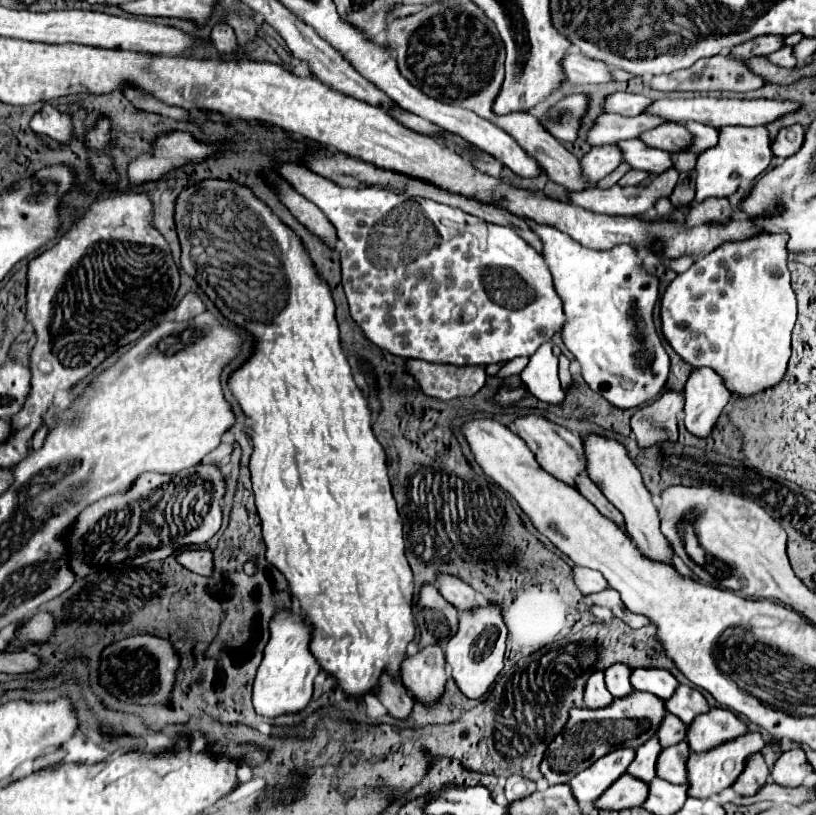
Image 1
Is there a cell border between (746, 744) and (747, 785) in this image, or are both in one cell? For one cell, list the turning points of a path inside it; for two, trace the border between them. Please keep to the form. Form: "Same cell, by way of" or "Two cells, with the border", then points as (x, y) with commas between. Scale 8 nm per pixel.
Two cells, with the border (731, 787), (737, 780), (737, 777), (743, 772), (745, 759), (749, 755), (760, 752)

